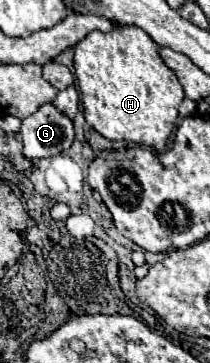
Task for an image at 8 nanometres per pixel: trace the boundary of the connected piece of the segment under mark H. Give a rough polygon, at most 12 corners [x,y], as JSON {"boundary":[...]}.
{"boundary":[[134,25],[74,45],[84,117],[156,151],[184,91]]}

